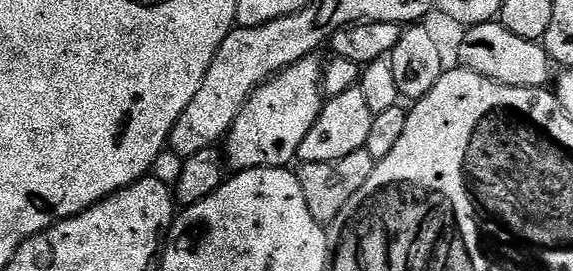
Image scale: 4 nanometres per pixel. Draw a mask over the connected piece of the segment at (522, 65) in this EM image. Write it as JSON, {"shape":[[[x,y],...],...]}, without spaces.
{"shape":[[[498,19],[470,26],[464,33],[467,34],[459,45],[458,61],[462,68],[482,77],[490,77],[502,85],[522,89],[541,89],[552,80],[553,62],[542,44],[513,35],[513,31],[506,29]]]}

